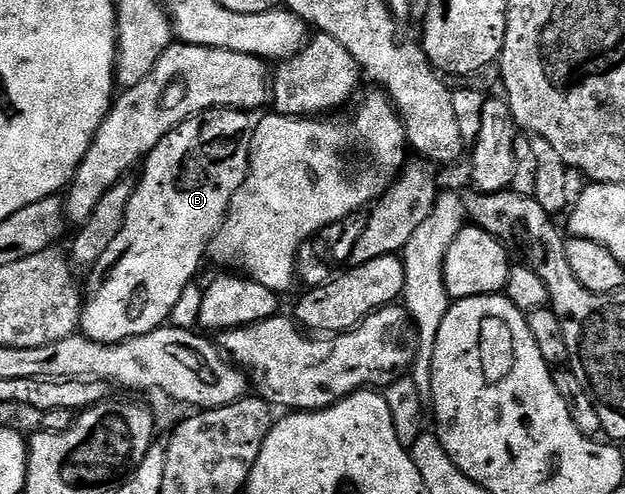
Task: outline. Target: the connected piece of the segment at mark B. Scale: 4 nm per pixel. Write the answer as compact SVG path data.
M212 109L191 120L181 123L142 162L143 174L139 186L134 186L123 220L123 230L113 239L110 249L103 254L102 264L111 265L103 282L95 289L91 298L86 298L81 309L81 333L91 341L102 345L116 345L134 337L145 335L160 328L163 321L175 309L183 297L187 284L195 277L199 264L205 261L205 254L219 226L223 224L225 207L230 206L241 178L247 172L249 153L246 148L235 149L244 144L246 134L252 128L246 112L229 109Z

